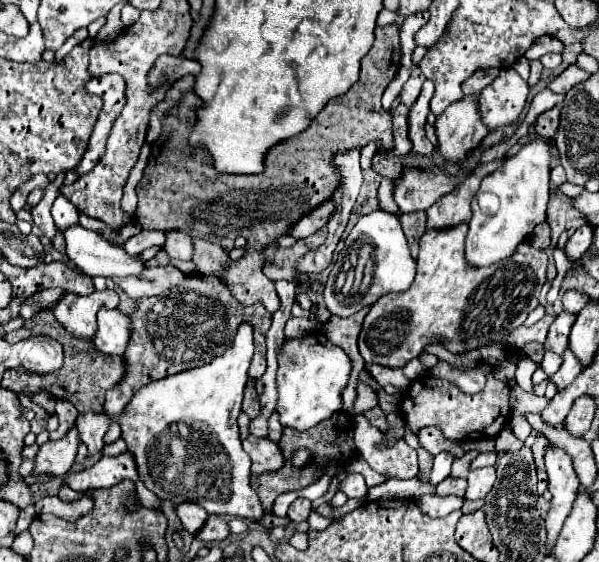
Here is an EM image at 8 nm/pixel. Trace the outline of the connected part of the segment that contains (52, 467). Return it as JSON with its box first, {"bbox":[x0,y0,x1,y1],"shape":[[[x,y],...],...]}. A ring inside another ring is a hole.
{"bbox":[32,426,78,478],"shape":[[[76,426],[58,442],[46,442],[40,446],[36,458],[34,458],[34,470],[32,476],[48,474],[50,478],[64,476],[70,472],[78,450],[78,430]]]}

